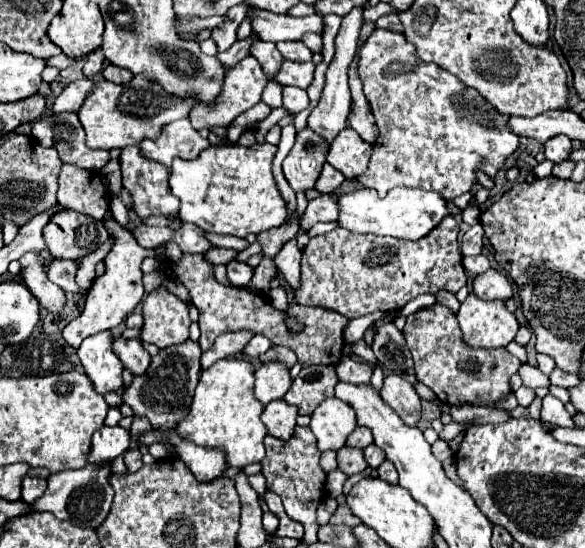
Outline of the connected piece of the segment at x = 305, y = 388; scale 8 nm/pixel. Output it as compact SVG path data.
M307 366L293 380L293 386L283 400L297 406L299 414L311 416L323 400L333 396L333 388L337 382L339 380L333 366Z

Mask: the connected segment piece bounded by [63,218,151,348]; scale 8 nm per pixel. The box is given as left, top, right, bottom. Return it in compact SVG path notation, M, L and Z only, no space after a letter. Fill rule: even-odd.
M107 220L107 228L109 232L115 236L115 246L111 248L111 252L105 258L105 274L95 278L93 288L87 294L87 304L85 310L81 312L79 318L75 318L73 322L69 322L63 330L63 338L71 348L79 348L81 342L93 334L99 334L103 330L115 328L119 326L127 314L131 314L135 310L135 306L143 300L143 282L141 282L141 262L145 256L151 256L149 250L141 248L135 238L131 236L129 230L125 230L123 226L119 226L115 220Z

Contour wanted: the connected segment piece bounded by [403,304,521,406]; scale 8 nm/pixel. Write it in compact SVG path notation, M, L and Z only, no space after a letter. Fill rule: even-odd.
M433 304L407 316L403 328L407 348L415 362L415 376L421 384L435 392L435 396L451 406L497 402L505 398L509 390L509 378L519 370L521 362L505 348L471 348L465 344L455 314L443 306Z

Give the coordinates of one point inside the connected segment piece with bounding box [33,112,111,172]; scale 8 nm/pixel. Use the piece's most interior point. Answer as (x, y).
(64, 133)

